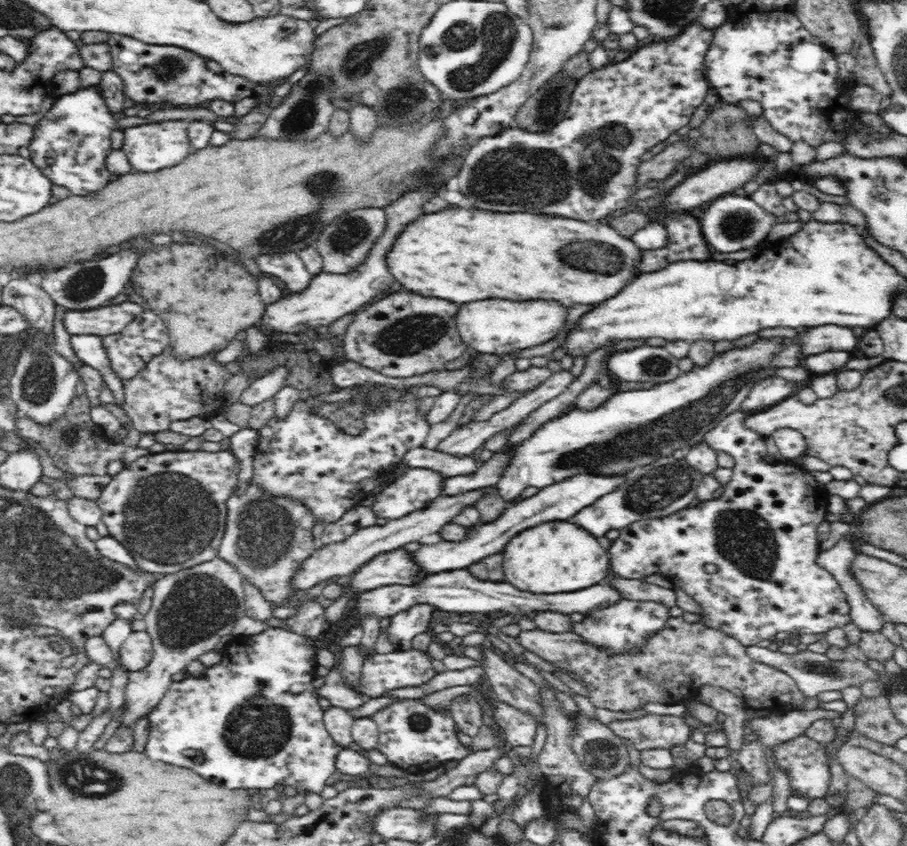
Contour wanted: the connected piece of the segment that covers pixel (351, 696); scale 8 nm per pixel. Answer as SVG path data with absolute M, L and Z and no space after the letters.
M335 668L325 677L324 685L317 689L317 694L328 698L332 706L348 711L360 709L368 699L356 688L346 685Z

